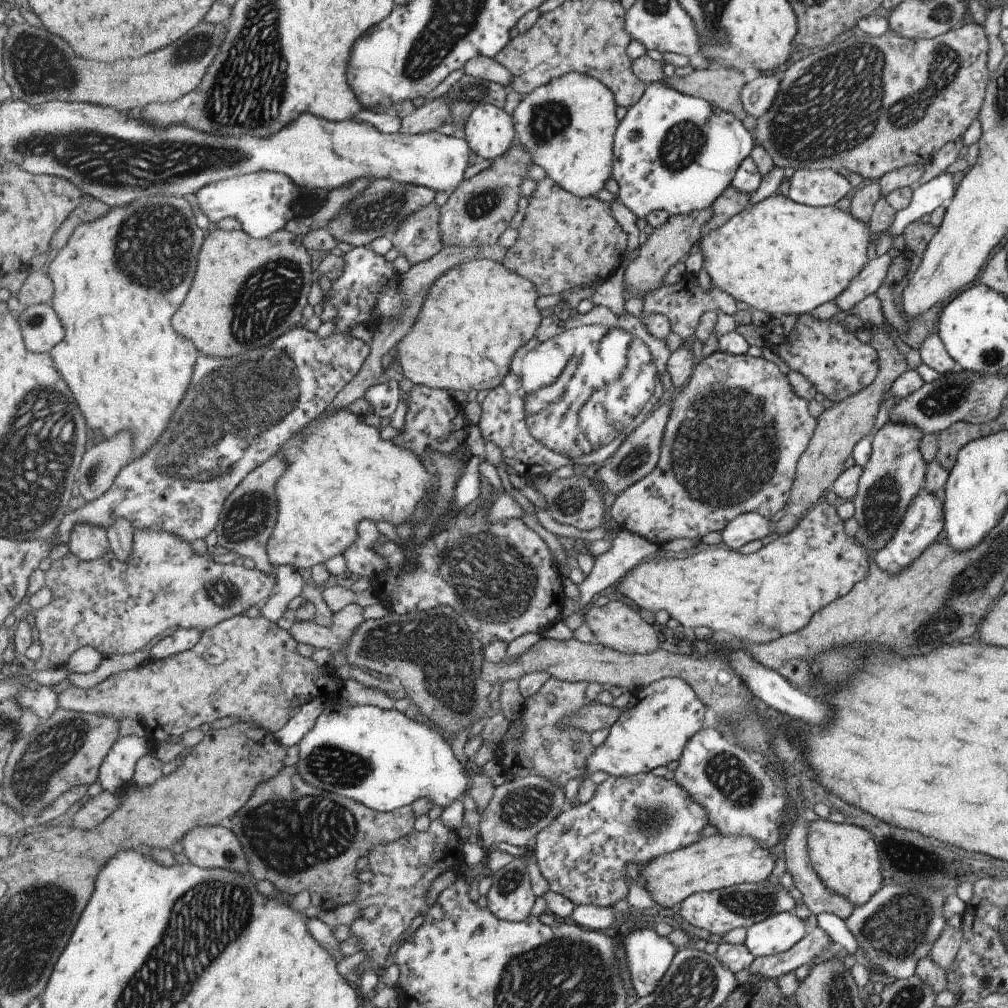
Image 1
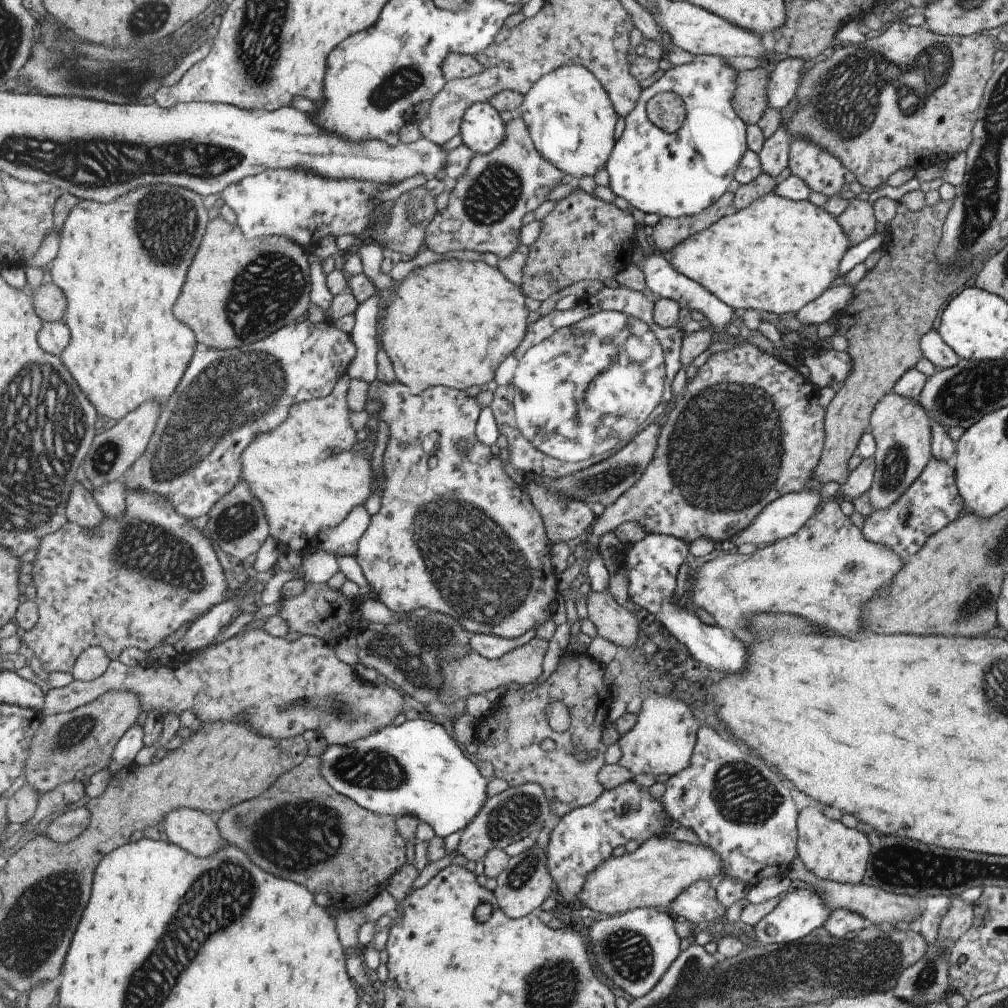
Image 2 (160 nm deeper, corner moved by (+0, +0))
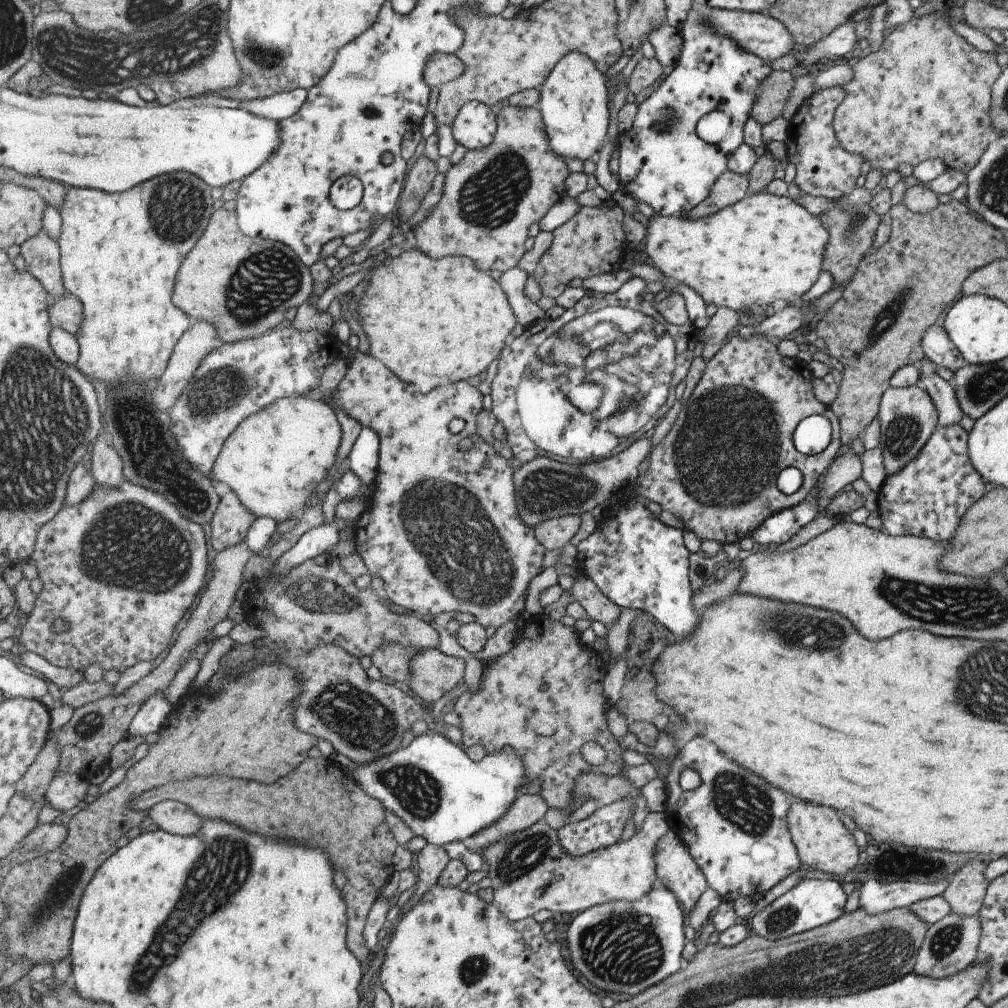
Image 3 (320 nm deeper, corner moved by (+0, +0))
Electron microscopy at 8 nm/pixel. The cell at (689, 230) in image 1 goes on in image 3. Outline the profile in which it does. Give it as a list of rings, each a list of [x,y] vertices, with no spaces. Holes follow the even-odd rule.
[[[725,170],[720,175],[719,181],[713,186],[711,194],[682,217],[691,217],[692,219],[706,217],[726,206],[735,204],[748,193],[749,180],[749,173],[737,174]]]

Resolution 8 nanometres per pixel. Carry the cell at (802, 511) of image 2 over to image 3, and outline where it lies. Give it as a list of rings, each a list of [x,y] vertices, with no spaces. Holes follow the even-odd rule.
[[[851,449],[845,450],[827,467],[823,486],[813,486],[818,488],[818,500],[821,499],[820,494],[823,492],[831,500],[831,495],[834,492],[837,493],[845,484],[849,484],[861,476],[861,469],[861,455],[854,454]]]

